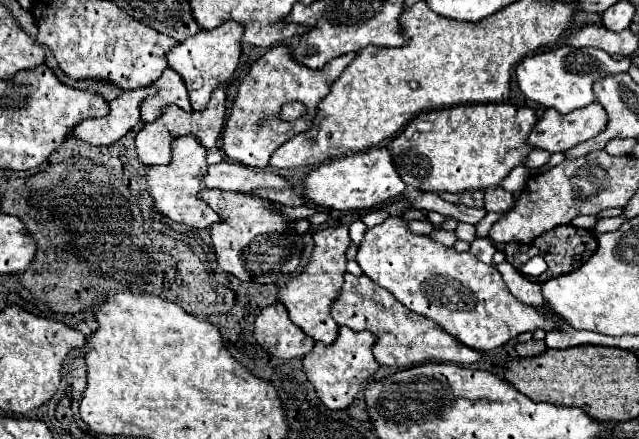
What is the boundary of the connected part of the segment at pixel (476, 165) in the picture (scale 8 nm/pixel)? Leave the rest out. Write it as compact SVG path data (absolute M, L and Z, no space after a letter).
M507 103L455 105L419 113L387 149L405 185L431 193L461 193L499 185L511 169L523 165L531 147L525 143L537 123L531 107Z

